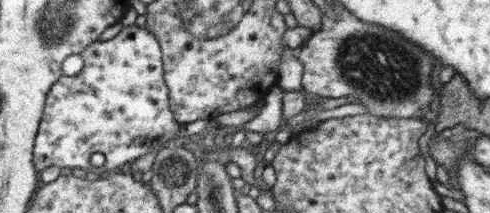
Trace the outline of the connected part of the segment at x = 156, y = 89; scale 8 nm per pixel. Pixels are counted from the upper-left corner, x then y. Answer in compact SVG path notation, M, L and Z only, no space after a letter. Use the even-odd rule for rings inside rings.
M137 25L127 26L112 39L89 45L80 55L84 60L81 71L75 76L59 77L46 98L34 146L33 159L38 170L59 166L61 169L83 168L88 172L121 171L140 156L149 154L159 146L165 146L165 142L177 136L181 124L173 120L173 114L169 110L168 88L163 82L162 48L153 32ZM95 152L101 152L105 156L105 163L99 168L89 161Z

